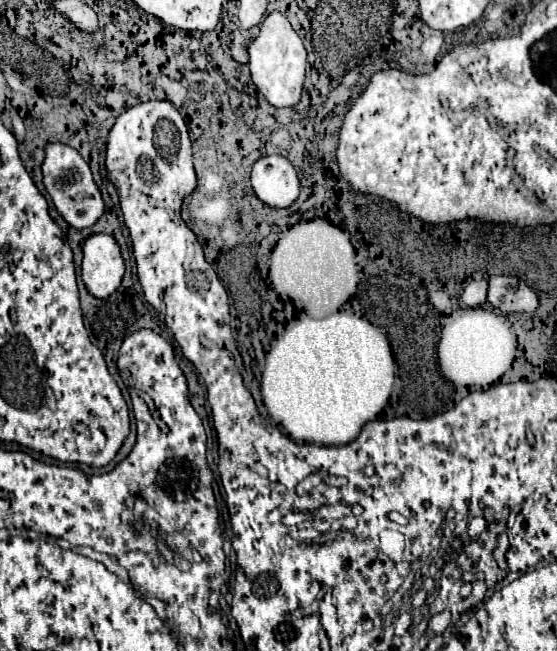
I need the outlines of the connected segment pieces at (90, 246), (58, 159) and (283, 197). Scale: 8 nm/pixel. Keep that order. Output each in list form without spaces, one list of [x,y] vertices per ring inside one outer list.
[[[93,234],[83,244],[81,278],[95,298],[111,296],[125,274],[119,242],[109,234]]]
[[[47,144],[45,148],[45,160],[43,160],[43,184],[57,208],[57,212],[63,216],[63,220],[77,230],[93,226],[105,212],[105,202],[101,198],[101,192],[97,184],[93,182],[89,164],[81,158],[77,150],[65,144]]]
[[[265,156],[265,158],[259,158],[253,164],[253,170],[251,170],[251,184],[253,184],[253,190],[255,190],[257,198],[265,200],[273,208],[287,208],[299,196],[299,178],[297,178],[297,172],[291,166],[291,162],[287,158],[283,158],[283,156]]]

